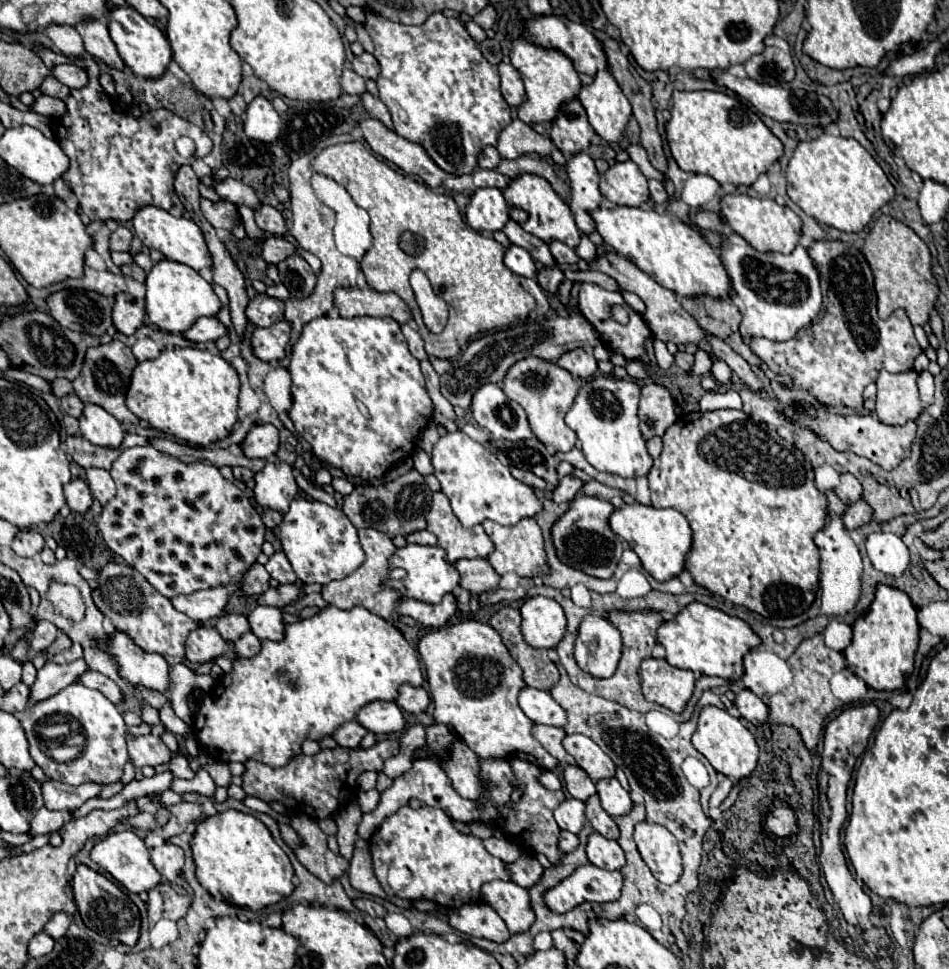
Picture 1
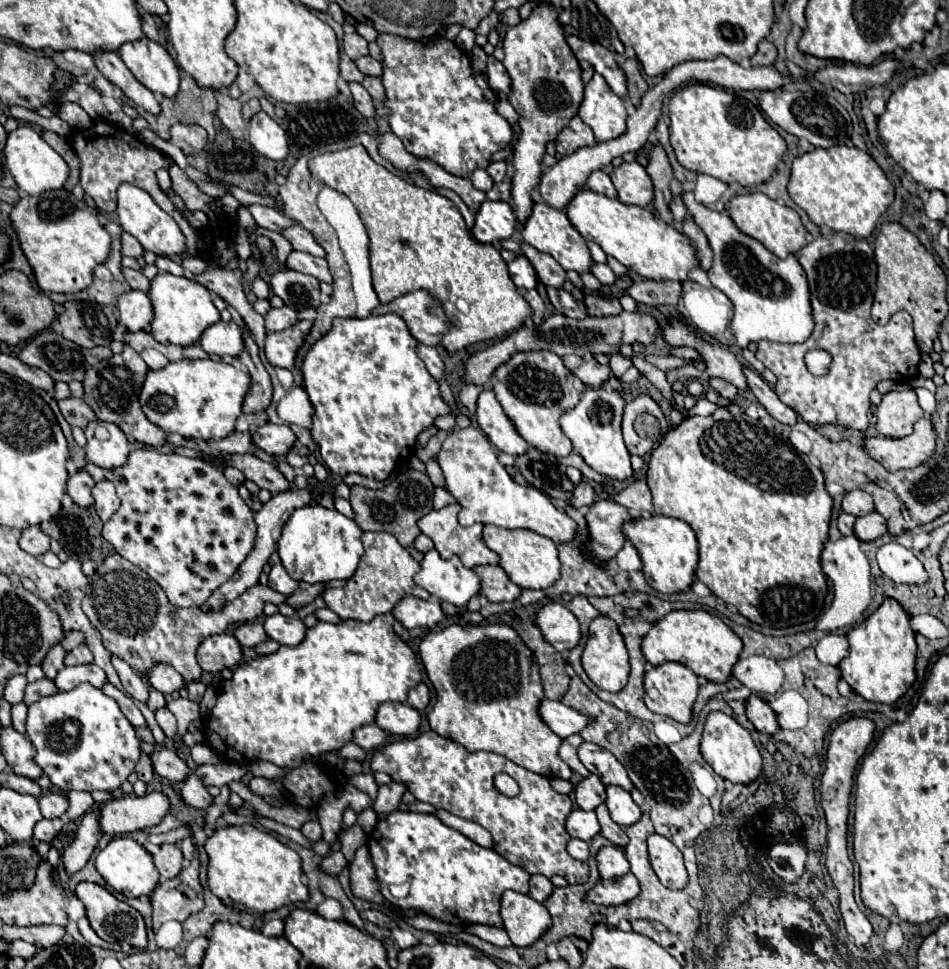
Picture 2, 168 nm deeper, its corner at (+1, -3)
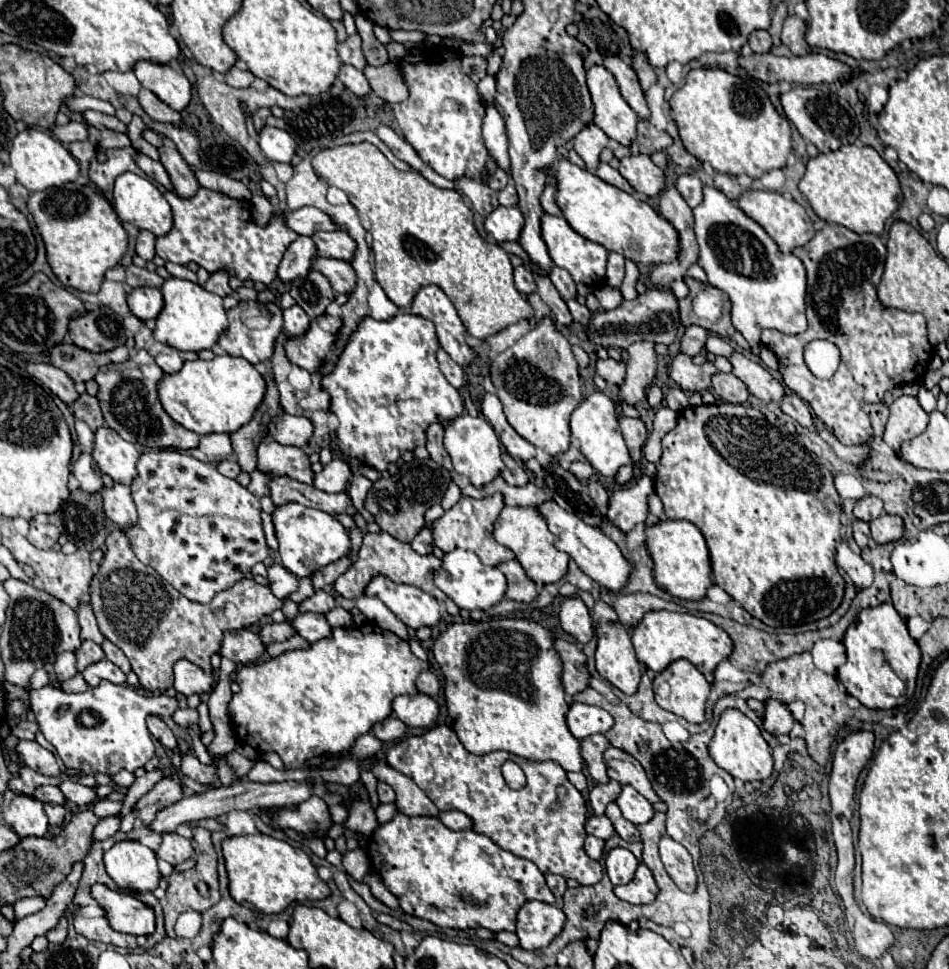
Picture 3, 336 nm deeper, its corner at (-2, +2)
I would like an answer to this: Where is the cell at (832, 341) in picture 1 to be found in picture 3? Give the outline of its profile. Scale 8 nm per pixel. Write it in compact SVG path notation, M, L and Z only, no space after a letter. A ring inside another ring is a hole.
M825 225L817 235L803 247L797 247L793 251L807 269L807 319L809 329L801 335L783 335L775 329L765 329L761 333L761 341L765 347L769 347L777 359L779 359L779 373L785 381L785 385L799 395L809 407L811 413L825 423L827 429L835 433L835 437L845 445L855 443L867 443L867 439L873 435L871 423L867 413L863 411L863 403L879 403L885 395L885 391L905 383L905 381L919 381L921 373L927 373L929 357L933 355L933 347L927 341L927 329L925 329L925 317L921 313L907 313L899 309L885 309L877 301L877 283L883 275L885 265L885 243L881 235L873 233L853 233L847 227L841 225ZM813 339L827 339L833 341L841 351L841 365L837 373L829 381L819 381L811 371L807 371L807 365L803 361L803 347Z

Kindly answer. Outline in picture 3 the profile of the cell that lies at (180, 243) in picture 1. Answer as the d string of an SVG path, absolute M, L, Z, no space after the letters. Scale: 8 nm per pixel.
M123 173L115 179L113 197L115 211L121 221L133 223L139 229L147 229L155 237L167 235L171 231L171 207L151 181L135 173Z

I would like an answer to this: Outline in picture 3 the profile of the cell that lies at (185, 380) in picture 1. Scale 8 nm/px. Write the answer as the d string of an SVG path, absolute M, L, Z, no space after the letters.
M221 355L211 361L185 361L181 371L173 375L163 375L157 385L157 397L165 413L189 431L195 431L199 435L215 431L233 433L243 423L251 421L255 407L259 407L263 399L265 387L265 379L249 361L241 357Z

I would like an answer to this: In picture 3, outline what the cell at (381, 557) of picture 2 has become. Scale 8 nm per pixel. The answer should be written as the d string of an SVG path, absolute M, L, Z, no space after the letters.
M379 531L379 533L367 533L363 537L363 545L361 545L361 551L359 551L359 559L347 569L345 575L341 575L335 583L333 583L333 589L345 597L345 599L359 599L363 593L365 593L365 587L369 585L369 581L375 577L375 575L385 575L389 579L395 579L395 583L407 583L407 585L413 585L413 587L419 587L423 589L425 593L433 595L437 601L443 601L445 595L443 591L439 591L431 579L435 575L435 571L439 569L439 563L441 559L437 559L435 555L419 555L417 551L413 551L413 547L409 543L403 543L399 539L395 539L393 535L385 533L385 531Z

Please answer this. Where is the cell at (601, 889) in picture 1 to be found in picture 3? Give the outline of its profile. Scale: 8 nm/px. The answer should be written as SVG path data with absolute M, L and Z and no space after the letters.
M639 863L633 881L613 887L613 893L619 899L623 899L627 903L633 903L633 905L651 903L655 899L655 895L657 895L657 885L655 885L655 879L653 879L651 871L643 863Z

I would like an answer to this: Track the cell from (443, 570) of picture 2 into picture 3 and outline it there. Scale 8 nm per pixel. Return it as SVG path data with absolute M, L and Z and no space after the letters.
M455 549L451 553L445 553L441 559L441 567L435 573L433 583L455 601L457 607L473 611L473 609L489 609L493 605L497 605L503 595L505 595L505 575L497 569L497 567L487 567L483 563L479 563L479 557L467 549Z

